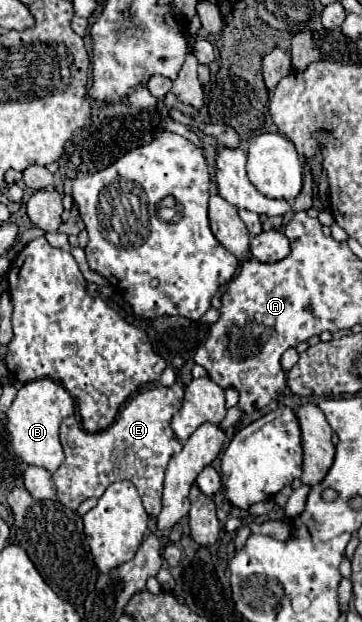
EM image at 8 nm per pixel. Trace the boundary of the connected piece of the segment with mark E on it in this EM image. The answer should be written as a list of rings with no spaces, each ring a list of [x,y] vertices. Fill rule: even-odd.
[[[180,379],[172,387],[156,385],[148,391],[142,389],[122,405],[116,421],[98,433],[84,431],[76,415],[66,417],[60,425],[60,443],[64,447],[66,461],[52,475],[58,489],[58,501],[76,511],[88,497],[100,497],[108,485],[126,479],[138,489],[146,513],[156,517],[162,511],[166,465],[174,453],[182,451],[182,445],[170,427],[172,415],[182,407],[182,397],[184,383]]]

